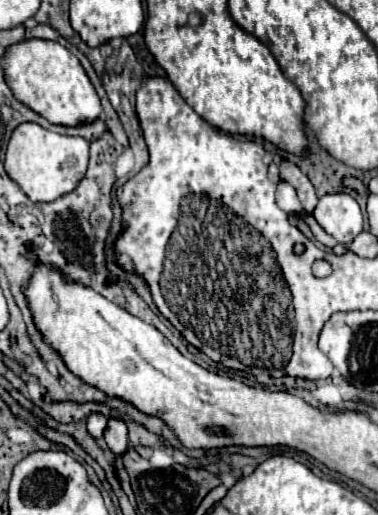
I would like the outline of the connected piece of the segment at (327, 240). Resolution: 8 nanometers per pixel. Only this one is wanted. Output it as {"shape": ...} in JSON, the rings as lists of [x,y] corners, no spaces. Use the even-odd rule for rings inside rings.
{"shape":[[[306,210],[303,212],[303,217],[305,222],[308,224],[310,230],[312,231],[315,238],[325,246],[332,248],[336,244],[338,244],[337,240],[335,240],[331,235],[327,234],[321,226],[317,223],[314,216],[308,215]]]}

